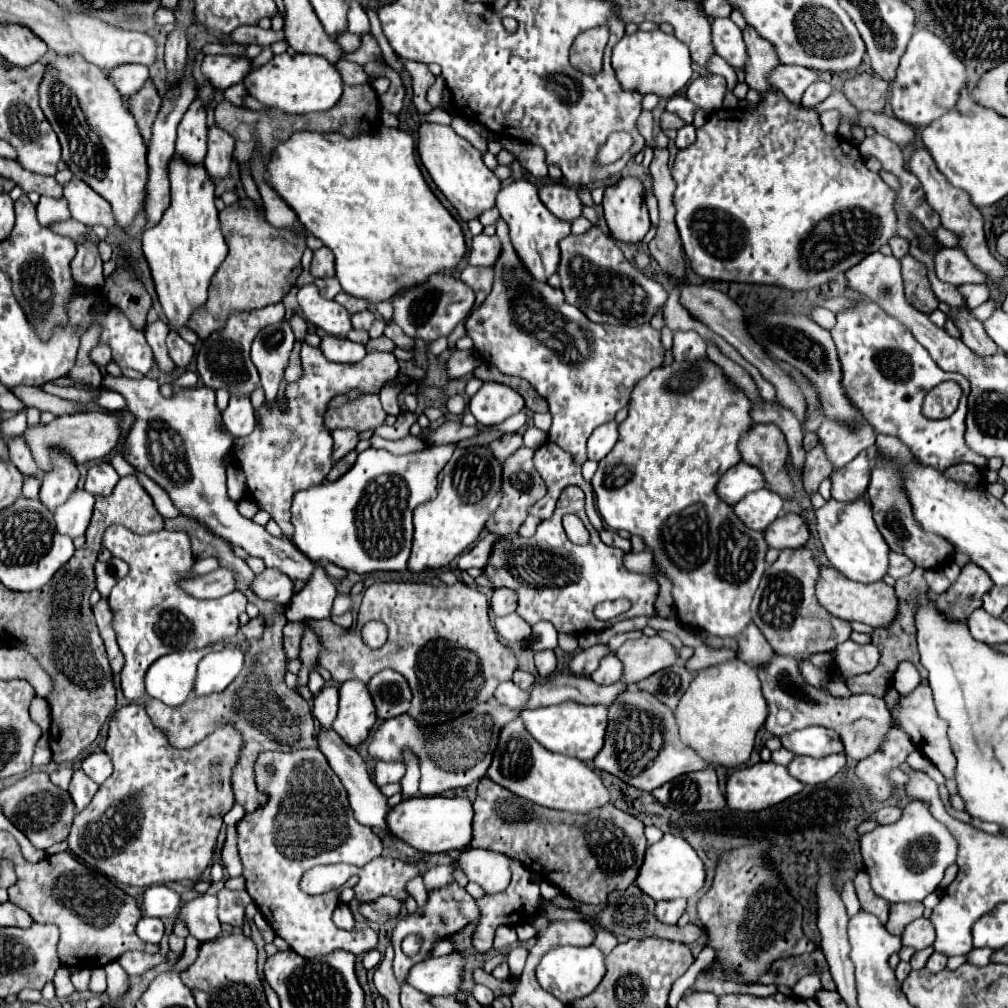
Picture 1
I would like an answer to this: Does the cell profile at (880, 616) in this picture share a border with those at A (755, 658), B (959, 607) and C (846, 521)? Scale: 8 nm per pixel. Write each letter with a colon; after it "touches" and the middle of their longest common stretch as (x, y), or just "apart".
A: apart
B: apart
C: touches (851, 579)

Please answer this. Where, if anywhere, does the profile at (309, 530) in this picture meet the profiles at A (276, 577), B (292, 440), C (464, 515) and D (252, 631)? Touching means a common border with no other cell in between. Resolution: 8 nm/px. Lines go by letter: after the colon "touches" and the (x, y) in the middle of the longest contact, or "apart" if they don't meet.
A: apart
B: touches (291, 504)
C: touches (423, 503)
D: apart

